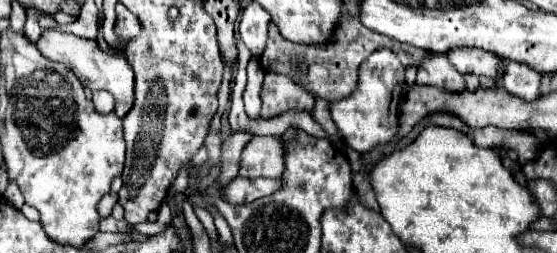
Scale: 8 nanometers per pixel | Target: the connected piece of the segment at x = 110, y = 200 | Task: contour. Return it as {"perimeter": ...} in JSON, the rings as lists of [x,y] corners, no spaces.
{"perimeter":[[[109,191],[99,203],[97,203],[97,211],[99,211],[99,217],[101,219],[105,219],[105,217],[109,217],[111,215],[111,207],[117,203],[117,193],[113,193],[113,191]]]}

